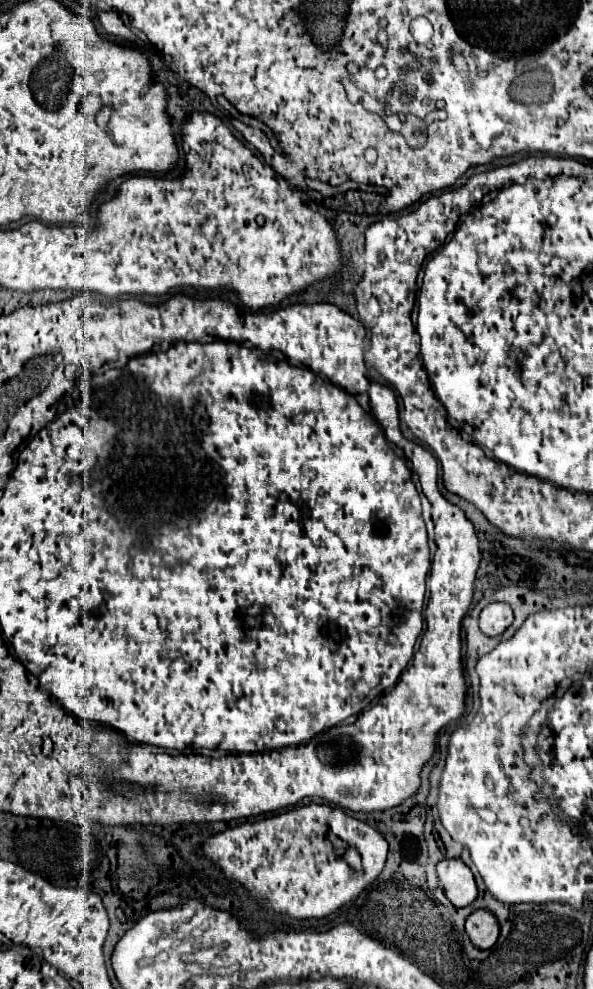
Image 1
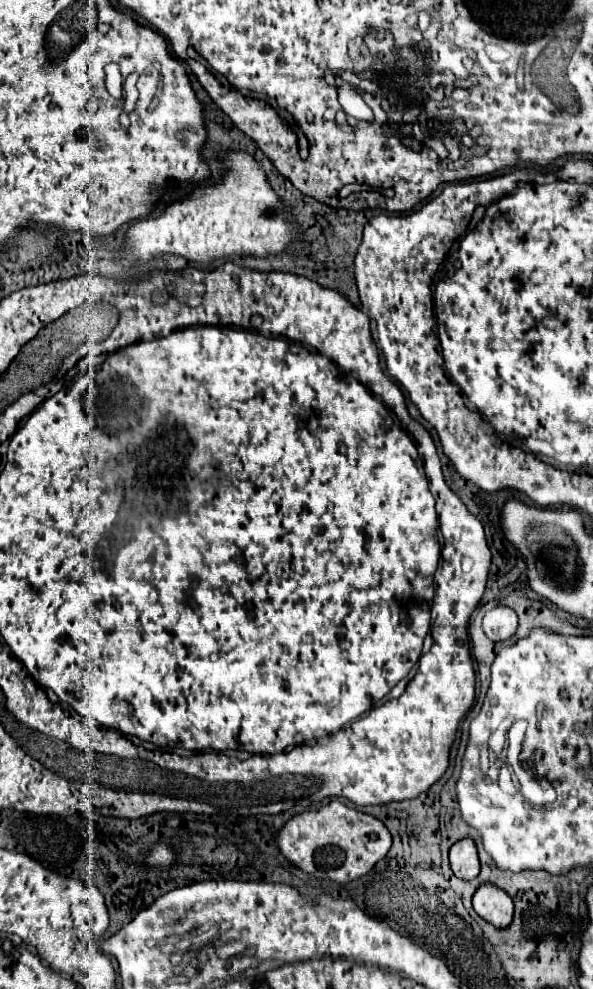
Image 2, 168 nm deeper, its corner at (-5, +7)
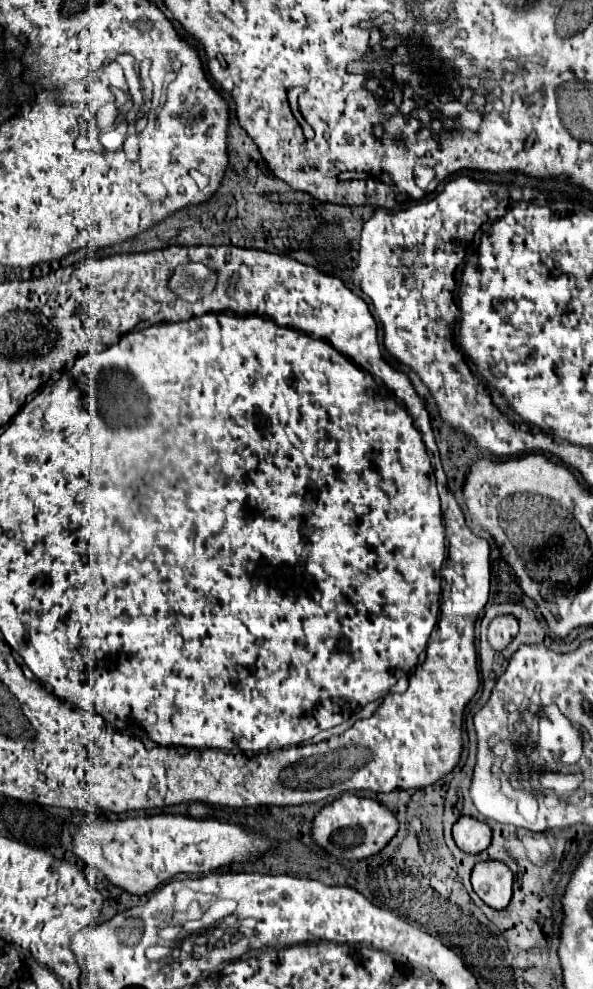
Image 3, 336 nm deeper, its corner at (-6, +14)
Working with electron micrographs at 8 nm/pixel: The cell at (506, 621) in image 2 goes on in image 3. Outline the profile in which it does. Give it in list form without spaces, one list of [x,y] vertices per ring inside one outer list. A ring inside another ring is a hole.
[[[498,616],[490,622],[488,642],[494,650],[504,650],[518,634],[518,622],[514,616]]]

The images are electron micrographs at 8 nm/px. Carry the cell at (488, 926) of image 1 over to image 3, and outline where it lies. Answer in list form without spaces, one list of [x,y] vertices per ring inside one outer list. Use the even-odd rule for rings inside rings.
[[[484,860],[478,862],[472,870],[472,886],[474,892],[496,910],[502,910],[508,906],[512,898],[512,870],[508,866],[502,866],[502,862],[496,860]]]

